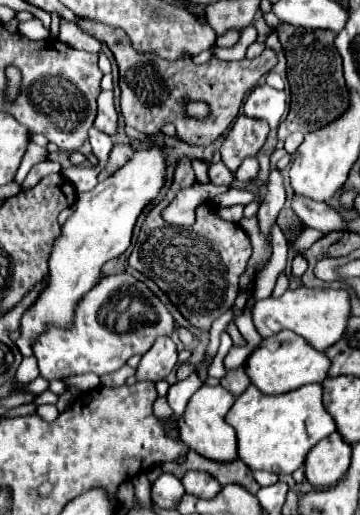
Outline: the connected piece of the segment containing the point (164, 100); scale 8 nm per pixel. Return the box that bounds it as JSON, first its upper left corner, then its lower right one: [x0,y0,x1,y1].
[77,20,277,144]

